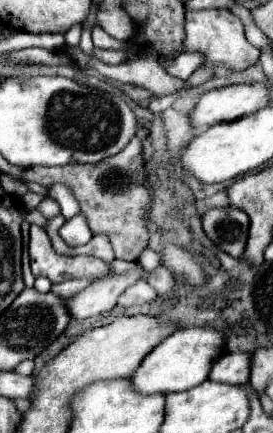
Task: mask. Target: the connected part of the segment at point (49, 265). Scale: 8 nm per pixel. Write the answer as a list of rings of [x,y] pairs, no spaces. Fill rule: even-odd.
[[[30,226],[30,264],[34,276],[46,276],[54,284],[70,278],[102,278],[108,264],[94,256],[60,256],[54,252],[48,234],[40,226]]]

